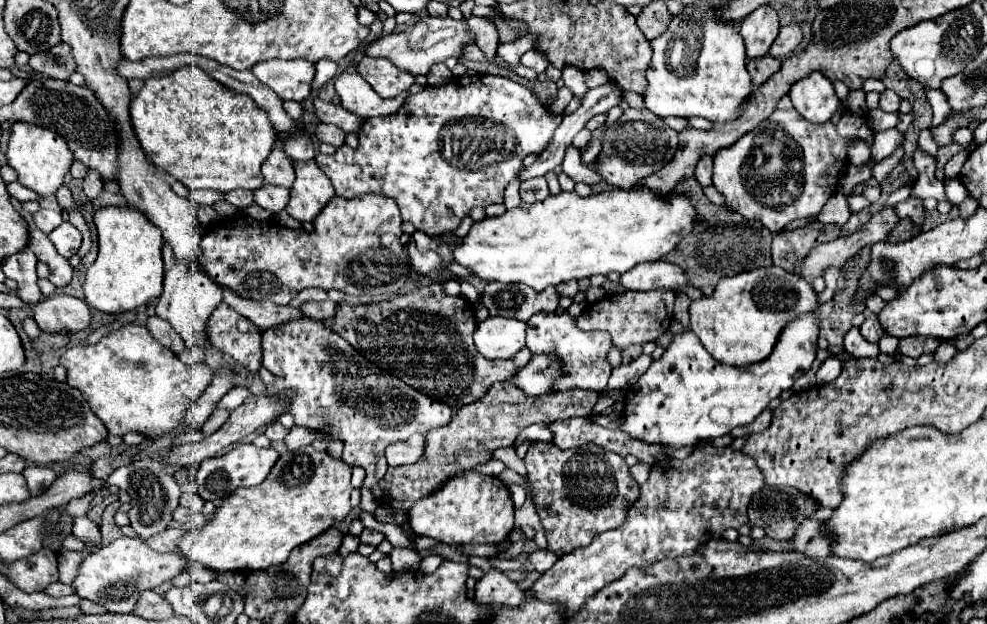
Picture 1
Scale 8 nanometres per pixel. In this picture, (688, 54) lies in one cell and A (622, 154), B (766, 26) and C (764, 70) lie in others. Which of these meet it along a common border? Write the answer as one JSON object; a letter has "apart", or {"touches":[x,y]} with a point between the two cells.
{"A":{"touches":[652,112]},"B":{"touches":[744,44]},"C":{"touches":[750,74]}}

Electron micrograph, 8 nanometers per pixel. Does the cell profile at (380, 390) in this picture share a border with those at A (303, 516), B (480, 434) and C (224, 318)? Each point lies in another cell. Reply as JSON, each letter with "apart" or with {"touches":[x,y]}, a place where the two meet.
{"A":{"touches":[346,462]},"B":{"touches":[441,426]},"C":{"touches":[261,348]}}

